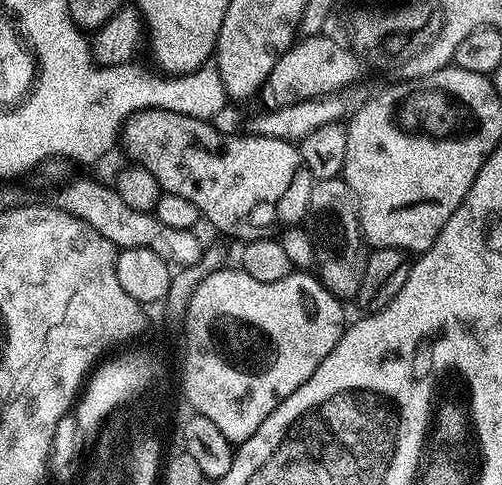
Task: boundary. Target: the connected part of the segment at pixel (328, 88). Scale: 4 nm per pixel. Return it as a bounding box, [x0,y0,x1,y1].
[261,36,361,106]

